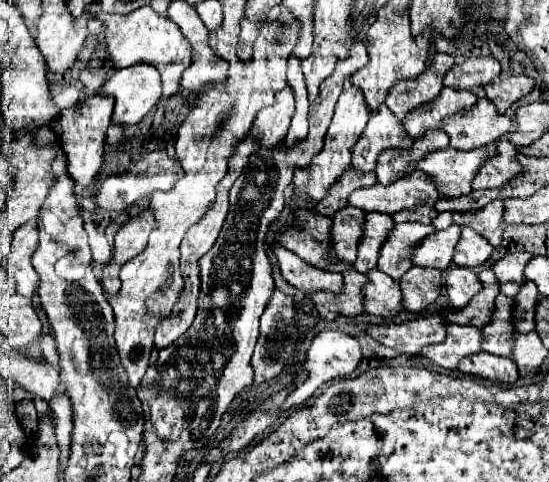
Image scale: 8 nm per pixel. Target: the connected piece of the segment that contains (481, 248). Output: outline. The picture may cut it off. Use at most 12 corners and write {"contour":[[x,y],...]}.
{"contour":[[462,226],[454,264],[482,266],[494,252],[478,232]]}

